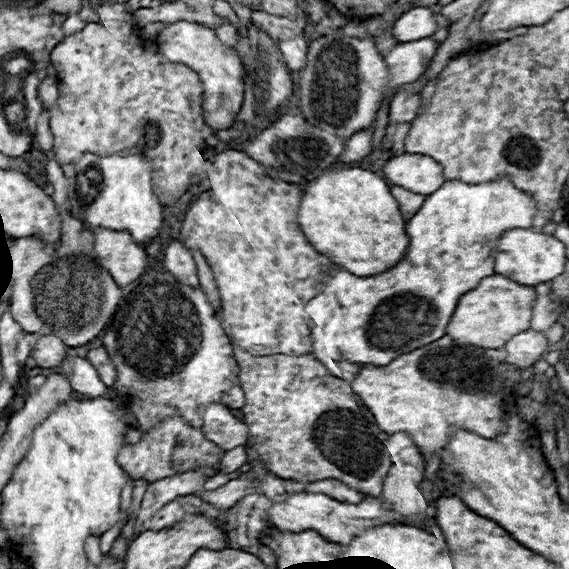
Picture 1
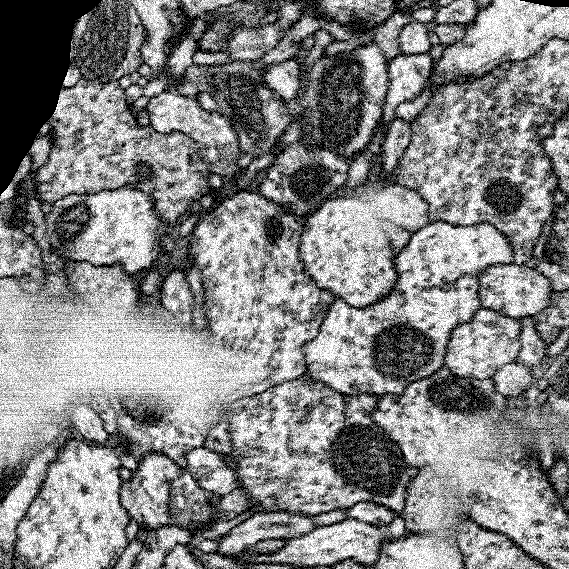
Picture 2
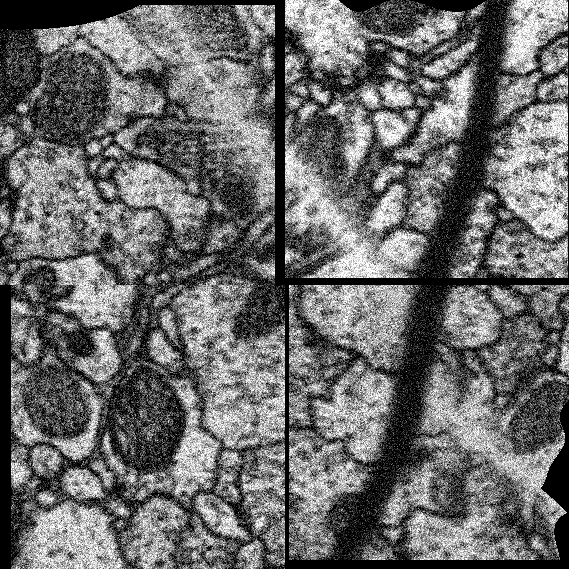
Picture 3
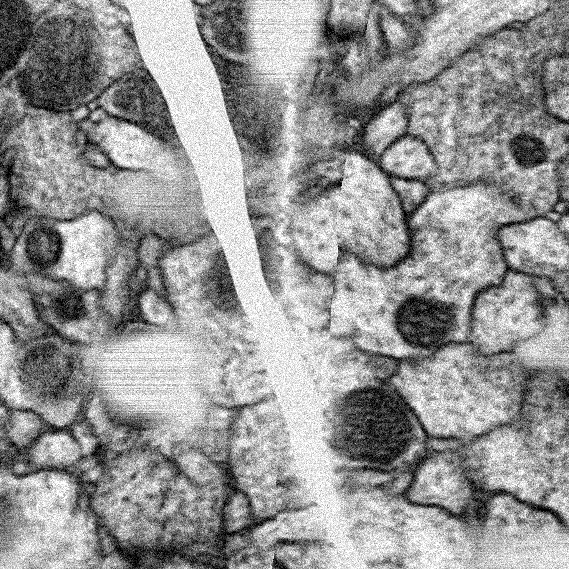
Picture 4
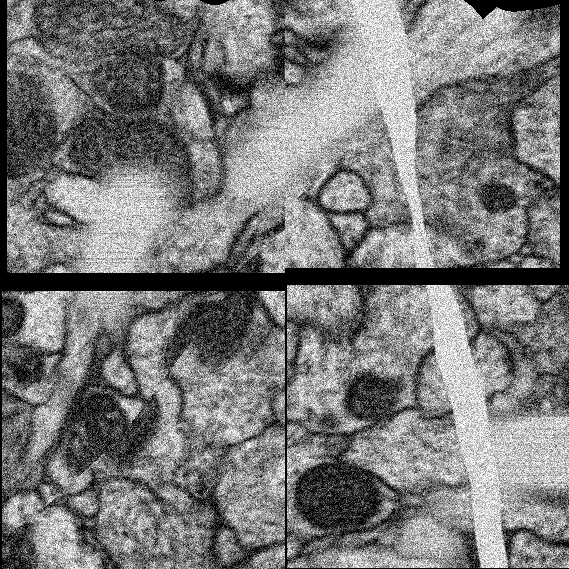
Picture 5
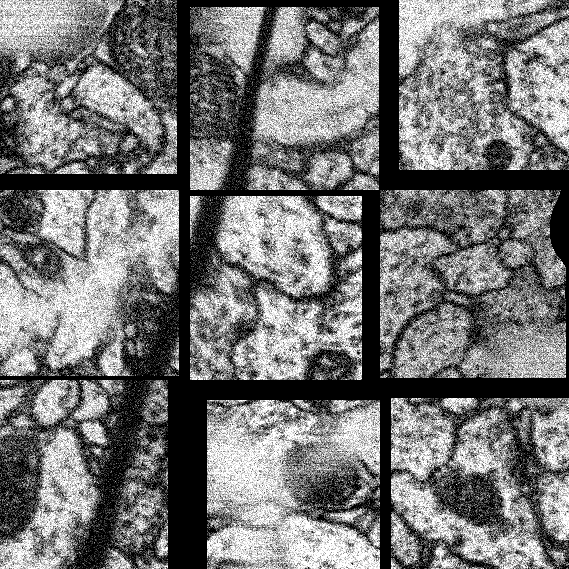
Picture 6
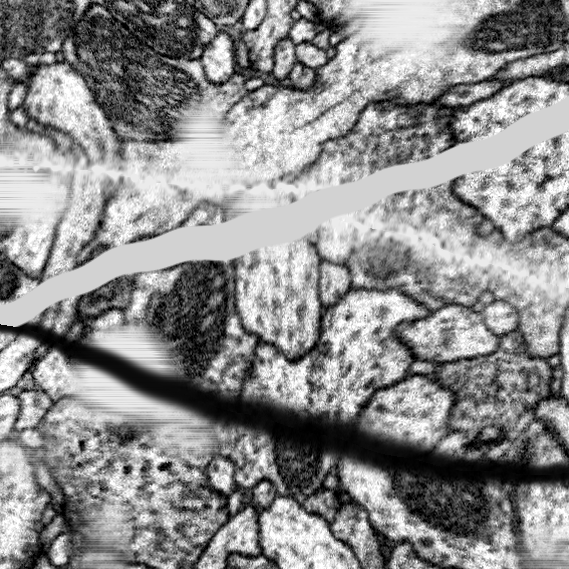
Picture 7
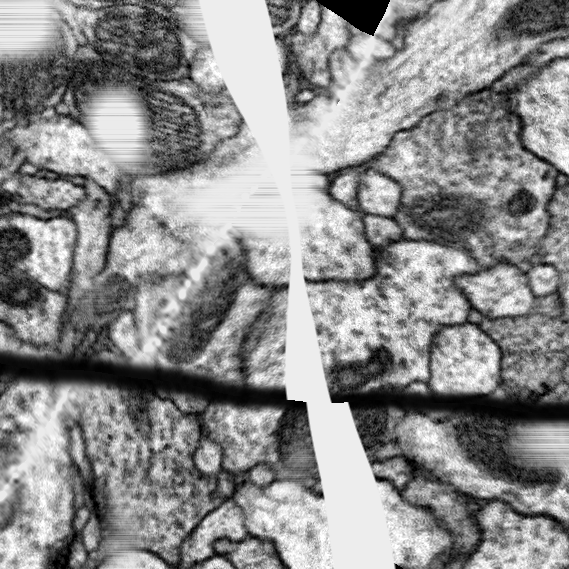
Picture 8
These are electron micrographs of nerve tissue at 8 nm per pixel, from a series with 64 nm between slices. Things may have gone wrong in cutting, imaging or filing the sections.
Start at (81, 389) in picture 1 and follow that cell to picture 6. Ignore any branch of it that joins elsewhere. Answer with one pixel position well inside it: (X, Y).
(51, 404)

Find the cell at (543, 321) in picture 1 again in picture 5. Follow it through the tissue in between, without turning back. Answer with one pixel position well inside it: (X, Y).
(524, 372)

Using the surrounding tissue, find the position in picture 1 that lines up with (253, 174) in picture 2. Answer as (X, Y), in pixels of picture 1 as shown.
(248, 133)

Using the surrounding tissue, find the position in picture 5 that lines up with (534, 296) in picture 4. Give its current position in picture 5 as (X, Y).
(504, 352)

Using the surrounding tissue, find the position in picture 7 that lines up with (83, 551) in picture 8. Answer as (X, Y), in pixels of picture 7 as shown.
(49, 563)

